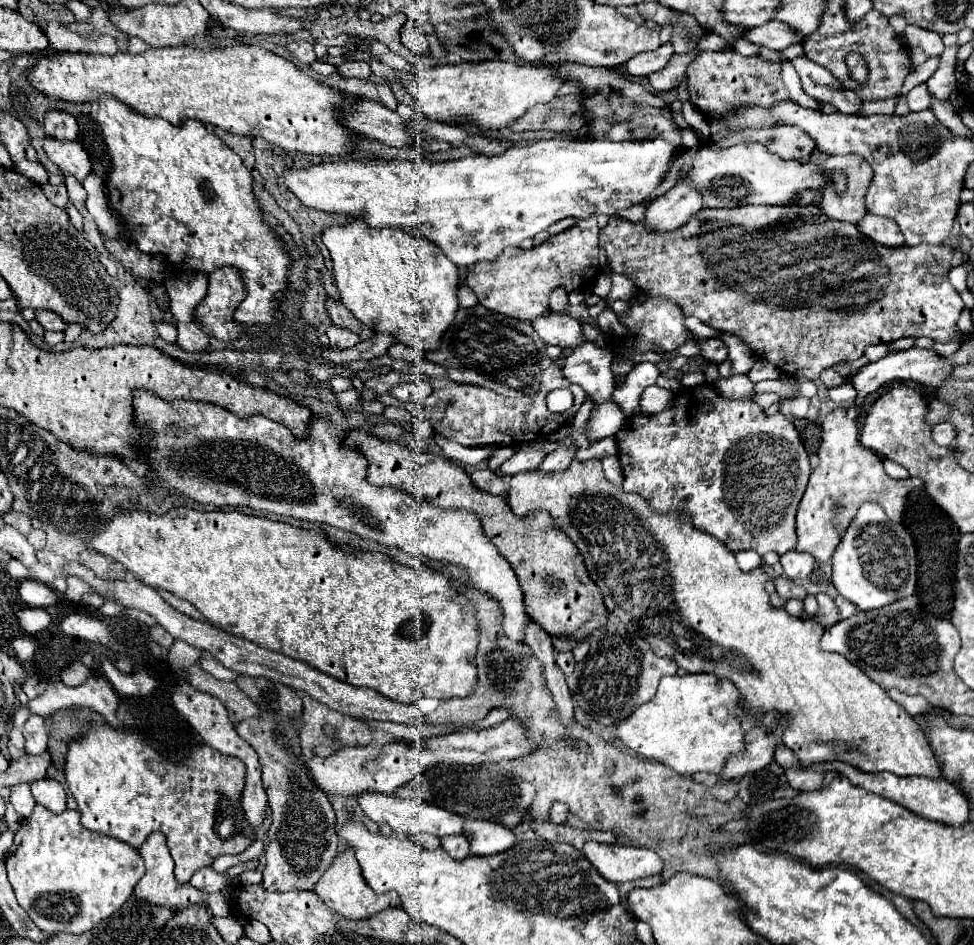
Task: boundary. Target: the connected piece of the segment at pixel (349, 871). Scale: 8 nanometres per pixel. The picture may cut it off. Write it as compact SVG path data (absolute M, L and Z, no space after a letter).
M352 851L334 857L330 869L322 875L322 879L318 881L318 885L316 885L314 891L316 891L316 895L318 895L330 909L334 909L336 913L340 913L340 915L346 917L346 919L368 919L368 917L372 917L372 915L384 911L384 909L388 909L388 907L400 905L400 899L398 899L394 893L378 895L378 893L374 893L374 891L366 885L364 877L362 877L362 873L360 873L358 861L356 861L356 857L354 857Z

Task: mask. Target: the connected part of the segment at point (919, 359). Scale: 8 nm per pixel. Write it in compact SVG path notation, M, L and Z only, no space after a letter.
M912 347L908 351L898 351L898 353L888 353L886 357L882 357L880 361L876 363L868 363L864 365L858 373L854 373L852 377L844 379L844 383L850 383L857 391L857 398L855 401L857 412L862 411L863 401L872 391L880 389L882 385L890 383L890 381L904 381L904 379L910 379L910 381L916 381L916 383L922 383L922 385L930 385L930 387L940 387L942 381L948 379L948 373L950 373L950 367L948 367L948 361L940 355L936 355L934 351L928 351L928 349L918 349L918 347Z

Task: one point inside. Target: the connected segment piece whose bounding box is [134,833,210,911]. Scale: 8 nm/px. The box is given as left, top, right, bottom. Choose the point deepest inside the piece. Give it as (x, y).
(158, 887)

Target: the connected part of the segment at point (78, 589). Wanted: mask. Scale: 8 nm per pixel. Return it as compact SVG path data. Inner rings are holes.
M68 577L66 581L68 581L68 593L66 593L66 597L68 597L72 603L78 603L78 601L80 601L80 597L82 597L82 595L86 595L86 593L96 593L96 595L104 597L98 589L94 589L92 585L88 585L88 583L80 581L78 577Z

